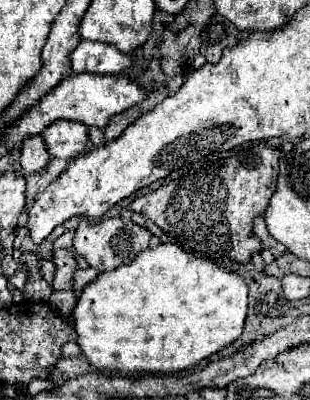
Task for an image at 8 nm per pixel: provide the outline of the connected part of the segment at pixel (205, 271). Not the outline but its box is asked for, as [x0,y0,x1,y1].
[72,243,248,373]

